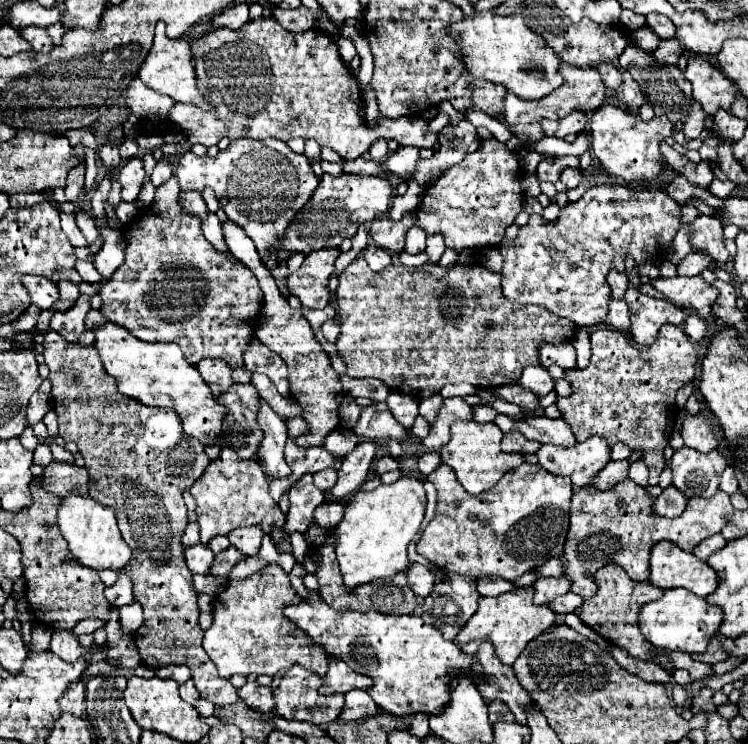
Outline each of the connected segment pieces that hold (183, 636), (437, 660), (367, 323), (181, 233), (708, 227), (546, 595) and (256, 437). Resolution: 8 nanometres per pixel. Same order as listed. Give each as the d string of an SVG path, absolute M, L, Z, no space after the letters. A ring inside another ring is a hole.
M49 332L45 336L45 364L49 366L49 380L53 384L53 408L59 418L59 434L65 442L75 442L79 452L85 458L85 466L91 468L93 476L97 476L97 488L89 492L97 502L115 508L119 530L123 534L123 540L135 550L127 572L133 580L133 594L135 600L143 606L143 626L135 632L135 644L141 654L141 660L149 668L161 668L167 664L185 664L195 680L195 686L199 694L209 700L211 704L225 706L231 702L237 702L237 690L235 686L221 678L217 674L215 664L209 660L207 652L203 650L203 630L199 626L199 606L197 606L197 590L193 586L193 574L185 564L183 556L183 544L181 534L187 526L187 508L183 502L183 490L189 488L207 468L209 458L205 454L205 448L199 440L187 438L181 428L179 416L173 416L173 410L169 412L153 412L153 408L143 406L131 398L117 398L117 392L111 392L113 378L105 372L101 358L97 356L95 346L83 346L67 342L59 332Z
M309 592L307 598L301 598L301 602L283 606L283 614L289 620L293 620L301 630L305 630L315 642L323 644L327 654L341 656L341 660L345 660L355 672L371 676L373 686L367 690L369 696L375 700L377 706L381 706L385 712L397 718L413 716L419 712L425 712L425 714L441 712L441 708L445 708L445 704L449 702L449 690L451 690L451 686L443 682L443 676L449 674L453 668L459 668L463 674L473 674L471 666L475 658L465 654L455 642L445 640L441 630L437 630L431 624L425 624L419 616L413 616L413 614L393 616L393 614L381 614L375 610L369 610L369 612L335 610L319 596L319 592Z
M357 258L353 260L339 276L339 288L335 292L335 304L337 304L337 316L339 316L339 326L341 326L341 334L337 338L337 350L339 350L339 356L343 358L345 362L345 374L347 376L353 376L353 378L379 378L383 380L389 388L397 390L397 392L403 392L403 394L411 394L413 398L417 400L423 400L435 392L439 392L445 382L469 382L473 384L475 388L481 388L481 390L489 390L489 388L499 388L503 384L509 384L509 382L515 382L517 376L521 374L521 368L525 366L539 366L539 346L549 342L549 344L559 344L559 342L567 342L575 336L577 332L577 326L571 322L571 320L565 320L565 318L559 318L559 316L553 316L551 312L545 312L543 308L517 308L513 306L511 302L505 300L505 296L501 294L501 286L493 284L487 268L481 268L481 266L447 266L443 268L439 262L425 262L421 266L415 266L415 268L409 268L409 266L389 266L381 272L373 272L363 258Z
M155 194L155 204L141 210L137 218L123 228L125 240L129 240L129 252L125 264L103 284L101 312L109 322L121 324L133 336L145 342L175 342L181 346L183 356L189 364L197 364L203 358L219 358L231 368L243 366L243 352L249 336L253 336L255 322L261 312L263 296L257 278L247 266L235 258L221 256L203 236L199 218L185 214L177 202L177 196ZM157 322L191 322L191 326L181 326L173 336L157 336Z
M701 214L693 224L691 224L693 236L691 236L691 246L695 250L703 250L713 256L715 262L727 262L729 254L725 248L725 238L723 238L723 224L715 216L705 216Z
M561 576L561 578L539 578L533 584L533 590L535 590L533 600L537 604L547 604L547 600L553 600L555 596L569 592L569 580L565 576Z
M251 382L233 384L219 402L227 408L223 418L223 444L233 448L237 456L253 460L257 456L257 444L263 440L263 432L257 424L261 406L257 388Z

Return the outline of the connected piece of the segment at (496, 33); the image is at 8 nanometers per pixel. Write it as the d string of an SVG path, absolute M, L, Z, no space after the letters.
M477 12L475 18L465 16L465 20L461 24L455 24L451 28L451 36L455 40L461 40L463 62L475 78L489 80L495 84L503 84L509 92L513 92L515 96L519 96L523 100L541 100L563 84L563 78L559 74L561 58L547 46L547 42L541 36L537 36L535 32L531 32L525 26L521 16L507 16L505 18L505 16L497 16L493 12Z

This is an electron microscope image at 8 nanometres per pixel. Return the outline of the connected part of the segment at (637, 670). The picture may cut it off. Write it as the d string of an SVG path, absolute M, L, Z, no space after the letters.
M613 646L611 656L617 660L617 664L621 664L621 668L625 668L629 674L635 674L647 682L657 682L663 686L671 686L673 678L667 670L663 670L659 664L655 662L645 662L645 660L629 660L629 656L625 656L625 652L621 652L621 648Z

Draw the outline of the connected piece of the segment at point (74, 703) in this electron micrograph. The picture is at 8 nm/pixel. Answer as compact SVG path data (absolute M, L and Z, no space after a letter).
M83 682L69 684L67 692L59 700L61 710L65 710L69 714L75 714L75 716L81 716L85 712L85 690L83 688L85 688Z

